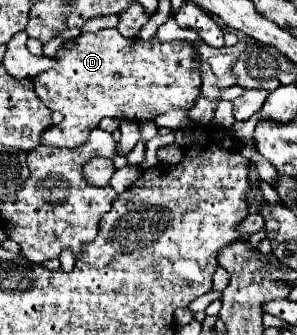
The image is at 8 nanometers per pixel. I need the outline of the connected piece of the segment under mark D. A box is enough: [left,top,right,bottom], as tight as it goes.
[32,28,200,148]

